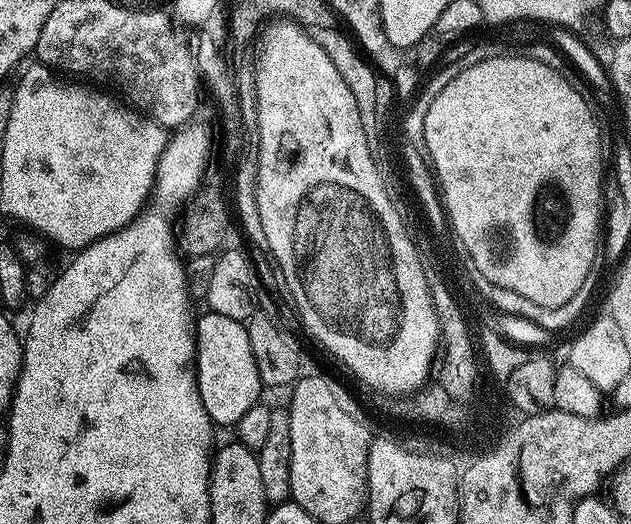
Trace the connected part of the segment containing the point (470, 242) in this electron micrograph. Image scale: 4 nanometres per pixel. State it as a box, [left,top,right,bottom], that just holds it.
[421,53,605,303]

